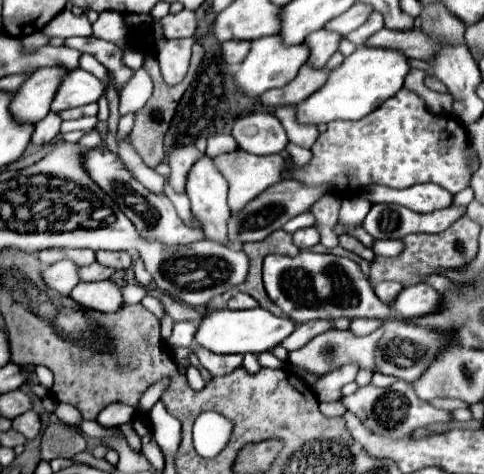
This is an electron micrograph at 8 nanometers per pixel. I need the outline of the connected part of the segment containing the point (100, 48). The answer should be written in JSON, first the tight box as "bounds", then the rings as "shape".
{"bounds":[64,36,134,88],"shape":[[[90,36],[90,38],[66,38],[64,46],[76,48],[80,52],[94,54],[100,64],[104,64],[108,70],[114,72],[118,88],[122,88],[122,84],[134,74],[130,68],[122,66],[122,62],[120,62],[120,58],[122,58],[120,46],[116,46],[114,42],[106,42],[106,40],[98,40],[98,38]]]}

